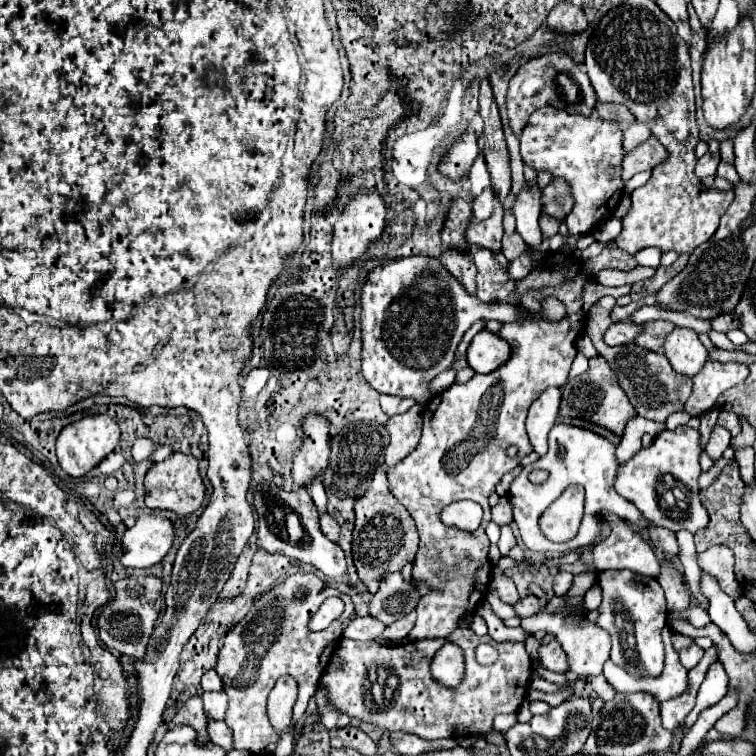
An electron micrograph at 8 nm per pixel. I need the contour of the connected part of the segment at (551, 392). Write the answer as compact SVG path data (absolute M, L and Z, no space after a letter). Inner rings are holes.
M548 388L544 390L544 394L540 394L530 410L528 410L528 418L526 418L526 430L530 436L530 444L534 446L534 452L538 456L544 456L548 452L548 432L556 422L558 416L558 408L560 408L560 388Z

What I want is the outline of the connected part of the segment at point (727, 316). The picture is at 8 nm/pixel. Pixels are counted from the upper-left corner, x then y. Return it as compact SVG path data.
M724 312L724 314L718 314L716 318L712 318L710 324L718 332L728 332L728 330L738 328L738 316L734 312Z

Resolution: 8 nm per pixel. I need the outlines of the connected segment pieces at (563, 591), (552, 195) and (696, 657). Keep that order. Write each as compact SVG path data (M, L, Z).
M558 572L556 578L554 578L554 594L556 596L566 596L570 586L572 586L573 575L570 572Z
M552 180L542 190L542 214L552 216L560 222L570 214L574 203L570 184L566 180Z
M688 646L688 648L684 648L684 652L678 652L678 654L680 654L682 666L686 670L690 670L690 668L694 668L700 662L700 658L704 656L704 650L700 646Z

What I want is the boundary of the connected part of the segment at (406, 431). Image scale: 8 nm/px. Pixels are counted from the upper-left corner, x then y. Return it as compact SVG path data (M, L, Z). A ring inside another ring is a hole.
M415 404L408 412L390 417L386 429L390 434L390 444L385 450L385 463L396 465L412 453L419 443L422 432L423 408Z

